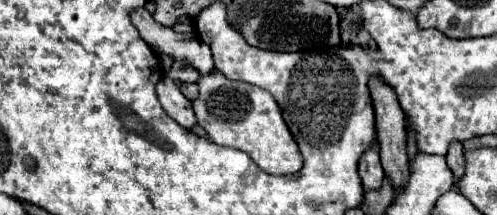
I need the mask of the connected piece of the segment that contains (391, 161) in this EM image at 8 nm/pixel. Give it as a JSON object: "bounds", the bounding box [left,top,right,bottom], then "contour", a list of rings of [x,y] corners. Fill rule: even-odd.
{"bounds":[369,76,409,190],"contour":[[[379,76],[369,78],[369,92],[373,100],[373,110],[375,110],[375,122],[377,122],[377,142],[381,148],[381,164],[385,174],[391,178],[395,190],[405,184],[409,178],[409,156],[407,156],[407,132],[405,132],[405,112],[399,106],[399,100],[395,92],[391,92],[389,84],[383,82]]]}

